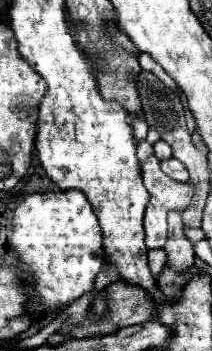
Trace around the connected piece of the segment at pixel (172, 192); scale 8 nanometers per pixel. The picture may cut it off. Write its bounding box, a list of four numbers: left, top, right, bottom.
[142,155,192,249]

